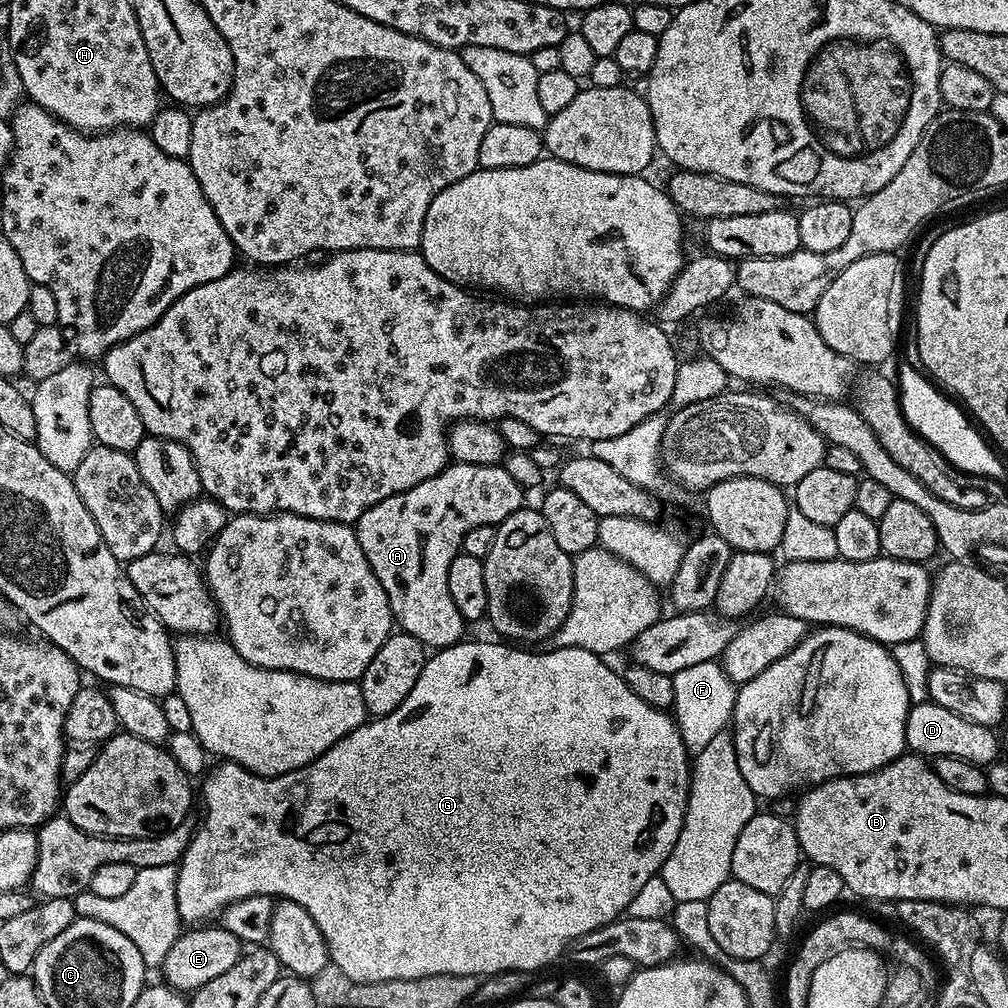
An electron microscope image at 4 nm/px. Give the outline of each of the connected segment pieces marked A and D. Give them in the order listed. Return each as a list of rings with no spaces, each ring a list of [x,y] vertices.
[[[452,462],[438,474],[434,474],[434,478],[426,478],[426,482],[418,482],[418,486],[414,486],[410,490],[396,492],[390,498],[382,498],[382,502],[370,506],[356,519],[354,527],[358,542],[362,546],[362,554],[366,554],[366,562],[370,562],[378,582],[382,582],[382,590],[386,590],[386,598],[390,602],[392,619],[398,625],[399,631],[409,632],[411,636],[418,638],[418,642],[422,642],[425,649],[428,650],[449,648],[451,644],[458,644],[465,639],[464,627],[466,627],[466,621],[464,615],[460,613],[458,606],[454,606],[454,598],[450,598],[450,562],[454,562],[454,558],[460,555],[466,534],[470,534],[470,530],[474,530],[474,526],[501,524],[503,520],[510,518],[510,514],[514,514],[520,508],[525,507],[526,500],[524,500],[524,496],[526,496],[526,490],[523,486],[516,482],[514,478],[510,478],[510,474],[506,474],[506,470],[500,464],[495,464],[494,466],[470,466],[469,464]]]
[[[931,702],[923,703],[913,703],[904,720],[904,742],[909,753],[925,758],[962,758],[966,762],[981,766],[997,763],[999,756],[996,755],[1000,752],[1000,744],[996,741],[997,733],[993,729],[978,722],[970,722],[970,718],[953,714],[952,711],[946,710],[946,706],[938,706]]]

